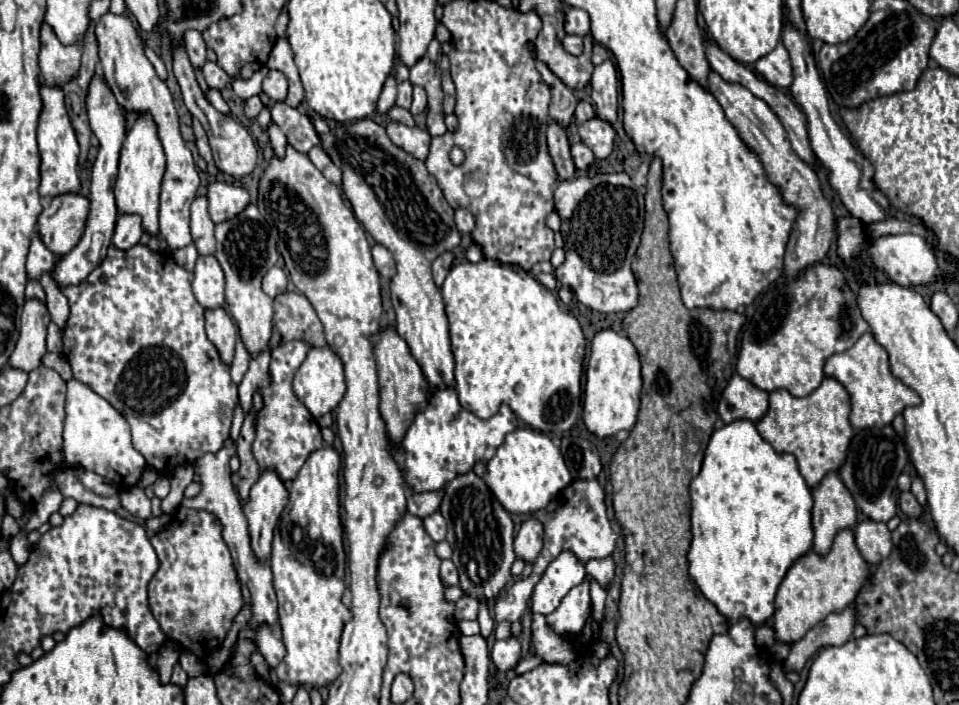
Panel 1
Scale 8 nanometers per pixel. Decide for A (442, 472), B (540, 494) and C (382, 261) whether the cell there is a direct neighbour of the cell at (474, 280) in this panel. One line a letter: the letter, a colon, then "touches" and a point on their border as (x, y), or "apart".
A: touches (488, 417)
B: touches (537, 430)
C: apart

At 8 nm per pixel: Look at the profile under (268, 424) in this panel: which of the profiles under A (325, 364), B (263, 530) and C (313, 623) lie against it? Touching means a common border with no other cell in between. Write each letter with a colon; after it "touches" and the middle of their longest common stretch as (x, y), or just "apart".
A: touches (294, 391)
B: touches (277, 473)
C: touches (305, 462)

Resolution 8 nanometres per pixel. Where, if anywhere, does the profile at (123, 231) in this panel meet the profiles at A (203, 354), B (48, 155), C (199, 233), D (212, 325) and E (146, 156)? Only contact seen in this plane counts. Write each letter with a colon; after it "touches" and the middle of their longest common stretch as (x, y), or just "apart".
A: touches (124, 249)
B: apart
C: apart
D: apart
E: touches (139, 215)

